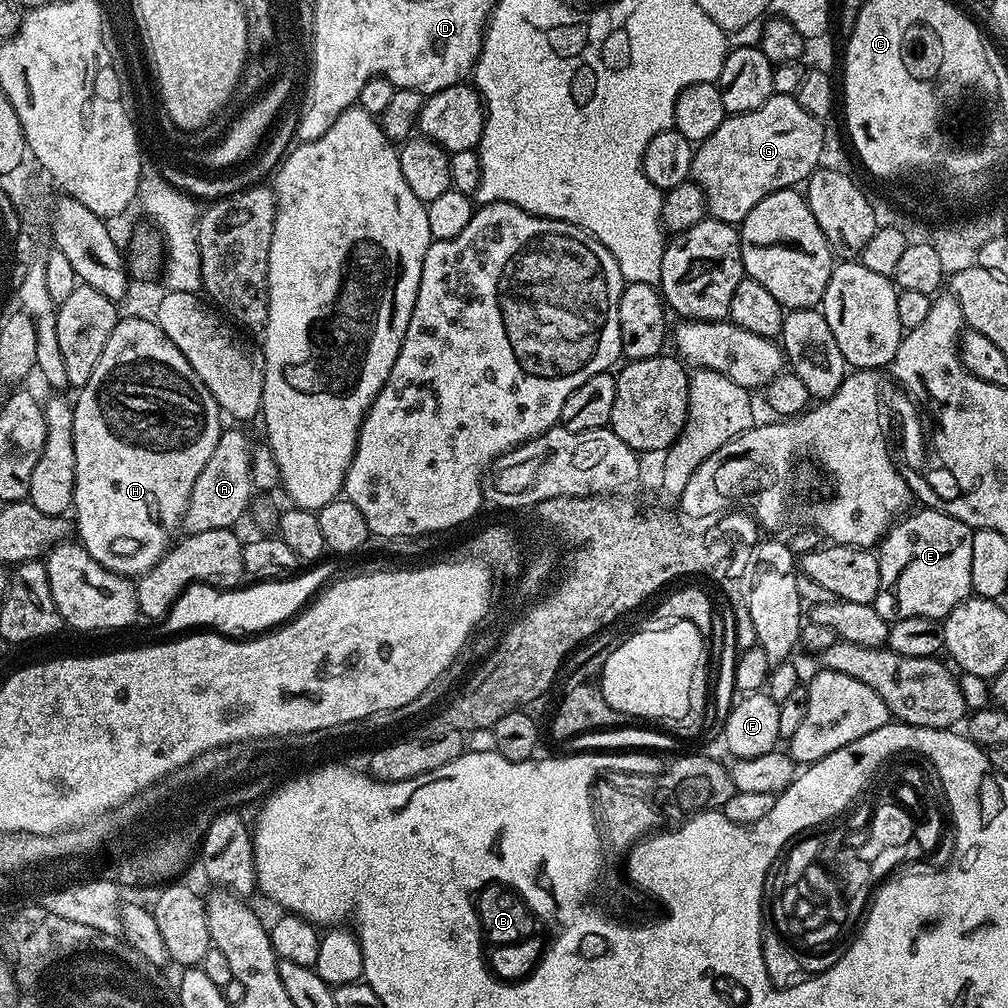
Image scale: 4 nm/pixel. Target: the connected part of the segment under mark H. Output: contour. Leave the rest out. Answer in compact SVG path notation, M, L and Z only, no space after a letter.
M128 316L125 320L124 317L117 319L114 334L110 334L110 338L106 342L106 350L102 350L102 358L98 358L98 366L94 366L94 374L90 374L90 378L84 383L84 387L79 389L77 396L80 397L77 400L75 398L72 404L74 488L71 511L76 512L75 535L78 537L79 543L83 544L90 554L90 558L94 558L94 562L106 566L106 570L117 572L119 576L139 578L145 572L155 568L157 562L164 557L164 553L173 543L174 537L177 535L177 533L175 534L176 528L178 532L181 527L184 511L190 498L190 490L194 490L194 482L198 482L198 474L202 474L206 462L210 462L210 454L214 454L214 446L218 446L220 441L222 431L220 407L216 404L214 394L210 394L210 390L206 390L202 378L198 378L198 374L194 374L194 366L190 366L190 362L186 362L182 350L178 350L178 346L174 346L174 342L170 342L170 338L166 338L166 334L160 329L155 319L143 320L140 316Z

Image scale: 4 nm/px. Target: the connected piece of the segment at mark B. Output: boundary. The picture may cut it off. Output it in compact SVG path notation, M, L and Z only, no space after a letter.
M492 878L490 884L480 886L474 892L474 898L480 898L476 940L480 942L478 953L481 967L490 972L496 982L531 978L541 966L545 947L552 942L554 932L550 930L549 921L542 919L535 909L529 908L527 897L510 886L510 882Z

